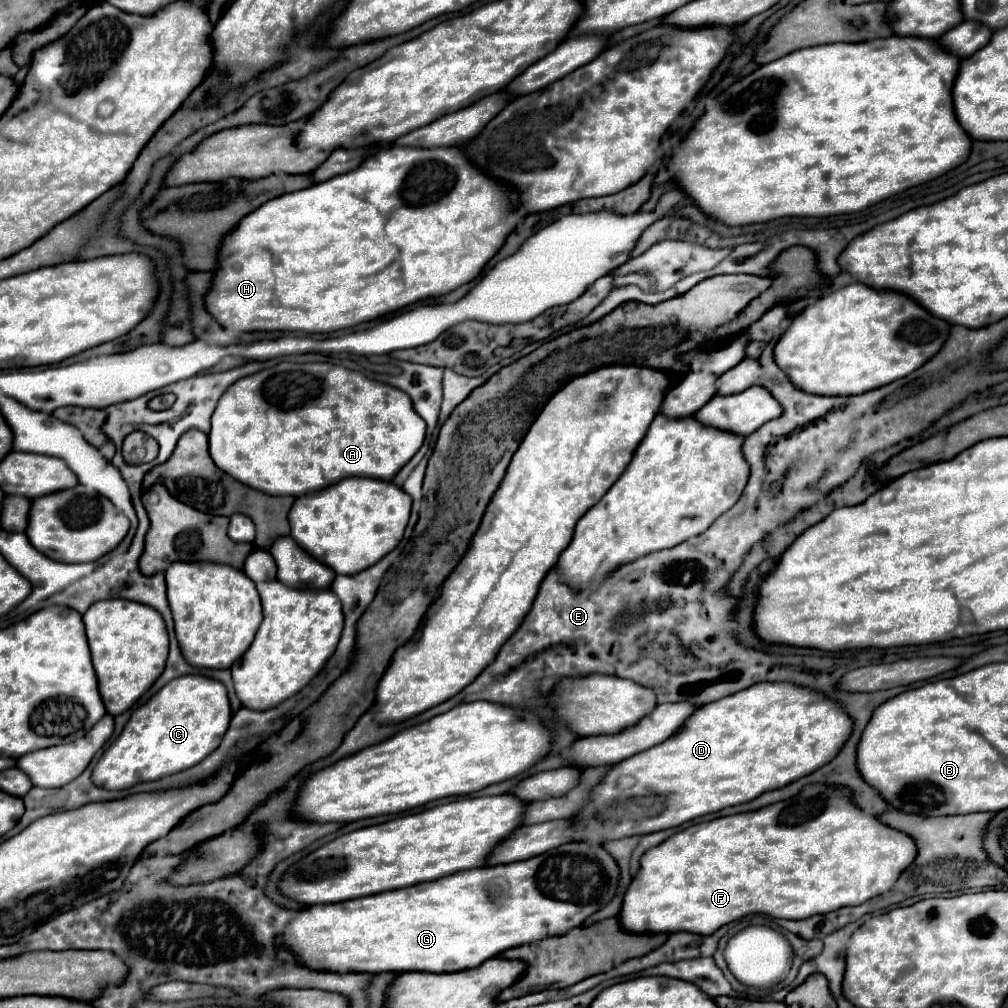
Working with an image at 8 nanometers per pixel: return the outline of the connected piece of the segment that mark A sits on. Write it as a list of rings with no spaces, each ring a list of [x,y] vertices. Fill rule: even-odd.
[[[280,362],[274,368],[234,382],[222,394],[212,414],[208,446],[216,466],[238,482],[272,496],[302,496],[348,476],[392,480],[394,474],[418,452],[424,434],[426,422],[416,414],[412,400],[402,390],[330,362]]]

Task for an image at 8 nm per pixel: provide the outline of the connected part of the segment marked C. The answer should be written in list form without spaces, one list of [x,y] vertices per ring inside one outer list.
[[[192,674],[174,678],[162,690],[158,690],[144,706],[132,712],[132,718],[124,726],[118,740],[98,760],[92,780],[96,782],[96,786],[104,786],[108,790],[124,790],[134,784],[155,781],[162,776],[186,770],[198,764],[200,760],[204,760],[210,752],[218,748],[222,736],[228,730],[230,716],[232,716],[230,700],[222,682],[204,676],[192,676]]]

